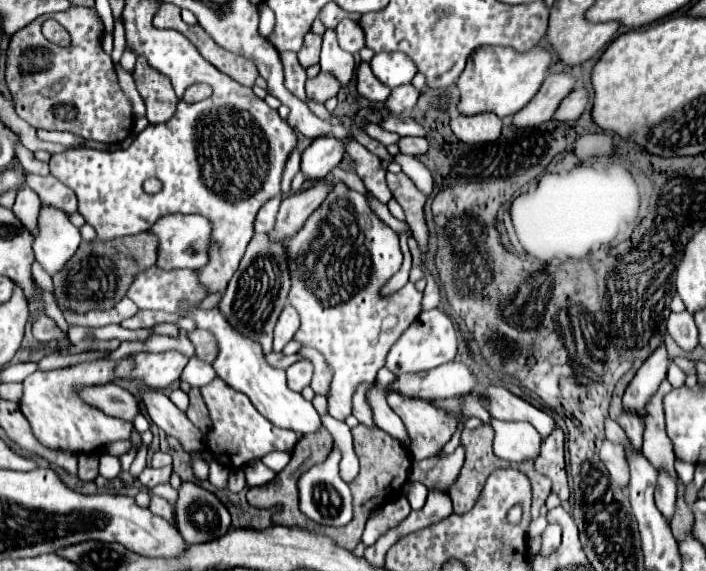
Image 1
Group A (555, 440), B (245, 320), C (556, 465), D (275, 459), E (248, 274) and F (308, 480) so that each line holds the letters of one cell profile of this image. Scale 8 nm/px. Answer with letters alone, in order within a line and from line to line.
A C
B E
D
F

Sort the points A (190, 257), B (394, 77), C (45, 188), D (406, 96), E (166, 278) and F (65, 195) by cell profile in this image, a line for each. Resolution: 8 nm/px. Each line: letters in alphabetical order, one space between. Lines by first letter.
A
B
C F
D
E

